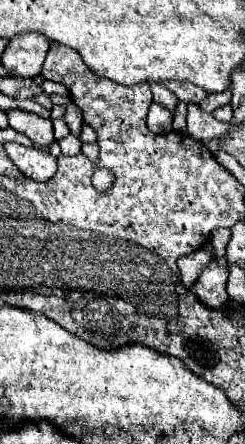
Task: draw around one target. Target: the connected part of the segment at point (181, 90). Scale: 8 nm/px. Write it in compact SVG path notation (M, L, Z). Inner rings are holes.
M170 80L170 82L164 82L164 86L168 88L168 90L172 90L176 96L178 96L178 100L182 100L182 102L200 102L202 98L206 98L206 94L208 92L204 92L204 88L200 88L200 86L194 86L194 84L190 84L190 82L180 82L180 80Z

